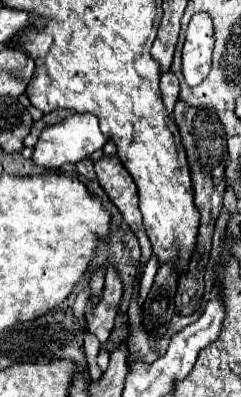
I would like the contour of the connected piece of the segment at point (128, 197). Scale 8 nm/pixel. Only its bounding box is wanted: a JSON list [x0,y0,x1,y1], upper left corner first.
[95,157,153,263]

